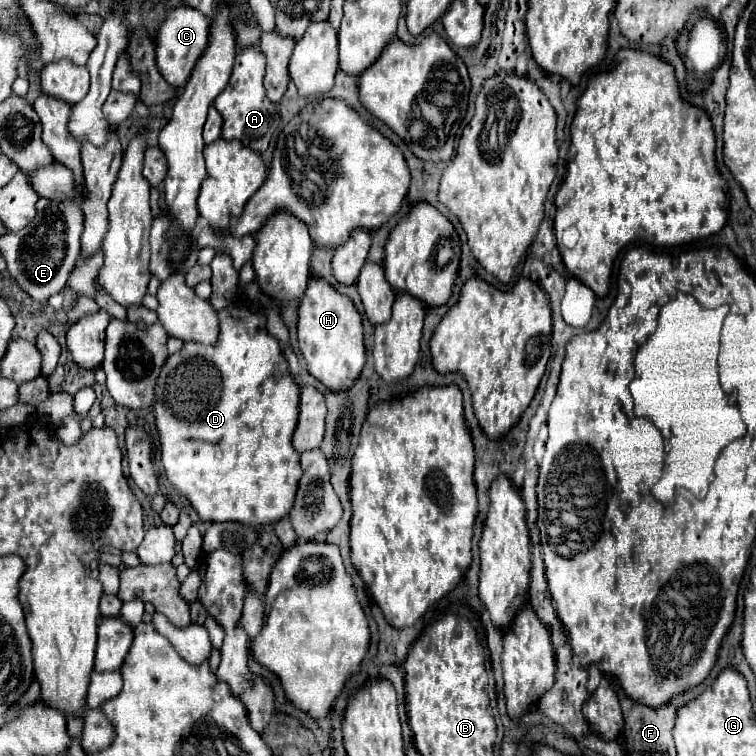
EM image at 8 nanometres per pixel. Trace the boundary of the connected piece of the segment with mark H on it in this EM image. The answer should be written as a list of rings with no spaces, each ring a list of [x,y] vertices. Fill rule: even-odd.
[[[320,277],[310,279],[298,307],[298,345],[302,357],[306,359],[308,373],[314,375],[330,391],[352,387],[366,363],[360,313],[346,295],[340,295]]]

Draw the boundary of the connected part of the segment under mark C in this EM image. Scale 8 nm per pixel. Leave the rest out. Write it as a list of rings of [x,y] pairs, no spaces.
[[[176,7],[168,13],[166,21],[162,23],[160,31],[158,31],[158,39],[156,39],[156,63],[160,73],[164,75],[164,79],[174,85],[174,87],[184,87],[198,63],[198,59],[202,57],[202,53],[208,47],[208,37],[210,37],[210,19],[206,15],[202,15],[200,11],[192,9],[192,7]]]

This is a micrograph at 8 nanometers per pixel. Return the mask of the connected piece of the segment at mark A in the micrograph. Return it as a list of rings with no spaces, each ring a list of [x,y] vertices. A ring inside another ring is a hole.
[[[246,47],[244,53],[236,55],[232,75],[230,75],[226,89],[214,99],[214,107],[224,119],[222,137],[226,141],[238,139],[246,147],[250,147],[252,151],[258,151],[258,153],[266,151],[270,139],[274,137],[274,133],[278,131],[278,125],[280,125],[278,109],[274,103],[268,101],[268,97],[264,93],[264,85],[262,85],[264,63],[266,63],[266,59],[264,59],[262,51],[258,51],[256,47]]]

